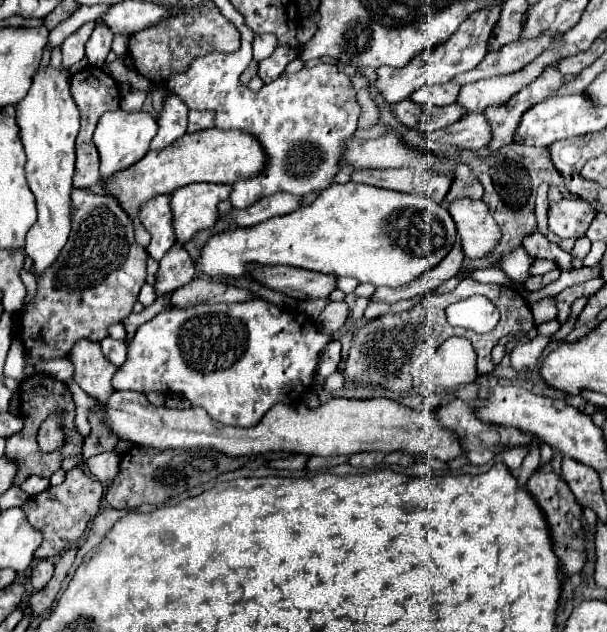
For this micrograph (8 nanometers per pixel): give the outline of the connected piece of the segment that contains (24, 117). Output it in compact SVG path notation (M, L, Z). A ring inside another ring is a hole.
M52 67L46 69L38 69L38 73L34 75L32 87L28 91L28 95L16 105L18 109L18 125L20 125L20 137L22 137L22 145L26 151L26 181L30 185L30 191L36 197L36 209L38 209L38 219L36 223L30 227L30 231L26 233L26 245L24 251L28 257L32 257L34 261L34 271L40 275L44 273L48 267L54 265L54 261L58 259L62 247L68 241L70 235L70 191L72 191L72 175L74 175L74 161L76 161L76 153L74 153L74 141L80 129L80 113L70 97L70 75L68 71L56 71Z

